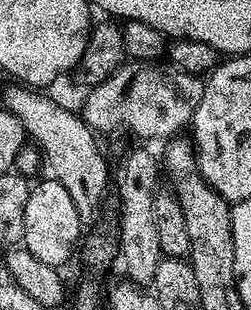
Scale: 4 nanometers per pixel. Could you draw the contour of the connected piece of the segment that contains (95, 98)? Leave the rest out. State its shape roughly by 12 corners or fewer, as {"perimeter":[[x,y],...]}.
{"perimeter":[[127,61],[86,92],[96,133],[167,141],[190,124],[204,80]]}

